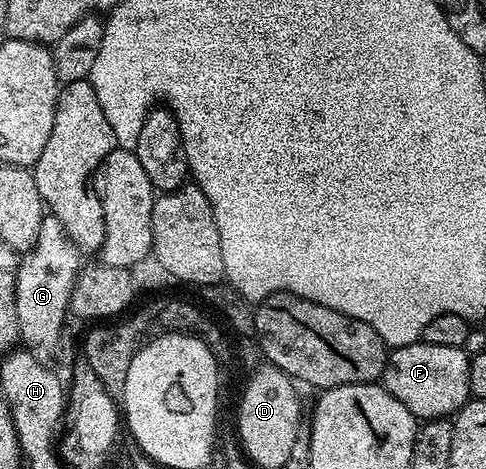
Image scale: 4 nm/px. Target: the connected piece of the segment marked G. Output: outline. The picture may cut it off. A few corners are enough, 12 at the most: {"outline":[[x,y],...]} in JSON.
{"outline":[[45,216],[16,267],[20,342],[52,358],[81,251]]}

